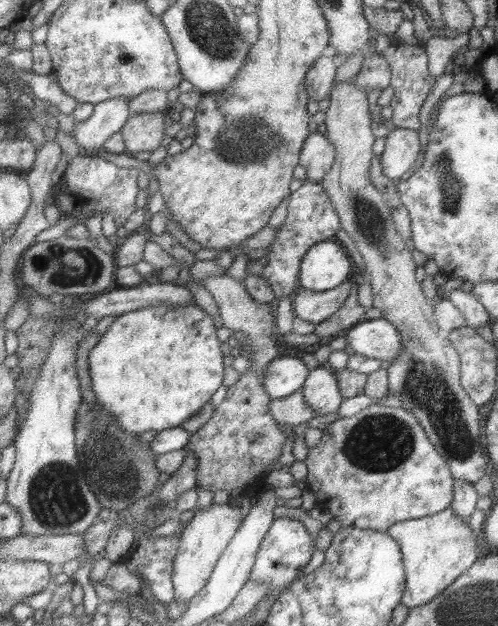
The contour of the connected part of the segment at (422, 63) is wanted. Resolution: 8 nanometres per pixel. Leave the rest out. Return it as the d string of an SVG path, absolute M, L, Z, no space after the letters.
M394 42L382 52L390 65L391 80L395 91L391 101L391 107L394 109L393 122L397 129L413 129L420 132L420 110L423 104L428 100L428 94L431 94L432 86L436 82L436 77L432 76L429 71L429 58L422 42L418 44L408 44Z

